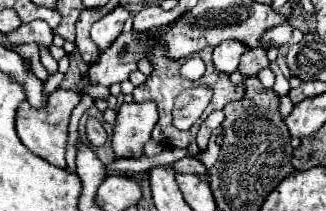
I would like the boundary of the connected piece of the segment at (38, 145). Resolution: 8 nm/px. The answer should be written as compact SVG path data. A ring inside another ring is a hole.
M56 89L50 97L48 97L48 105L44 105L44 109L32 109L32 105L28 105L28 101L24 101L20 105L20 109L16 111L16 133L20 137L20 141L38 157L50 161L56 167L66 167L66 139L68 139L68 121L70 121L70 113L72 109L78 105L80 97L76 93L66 93L62 89Z

